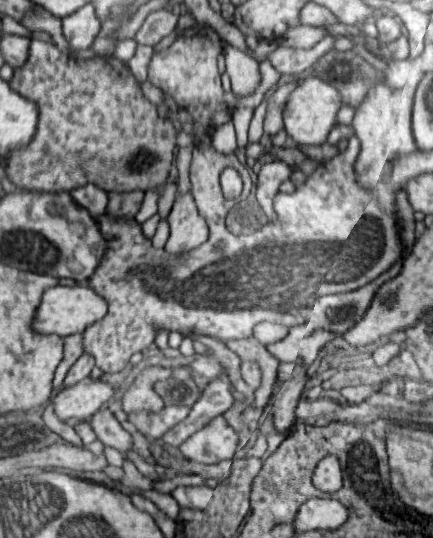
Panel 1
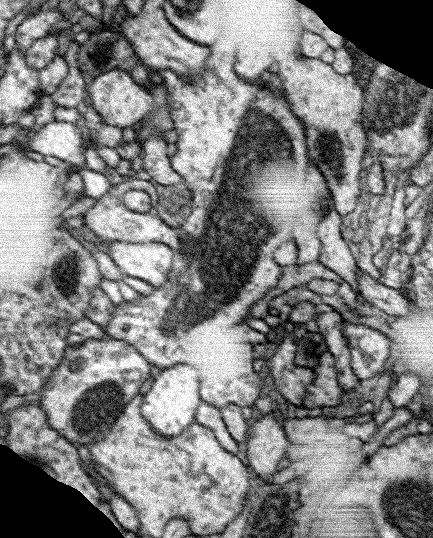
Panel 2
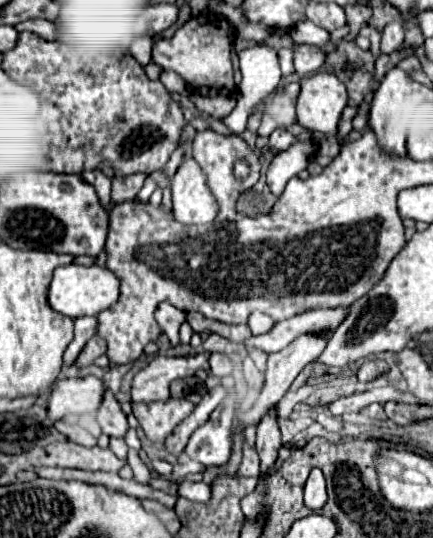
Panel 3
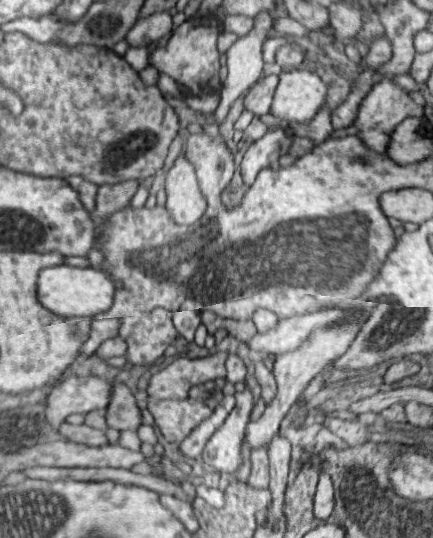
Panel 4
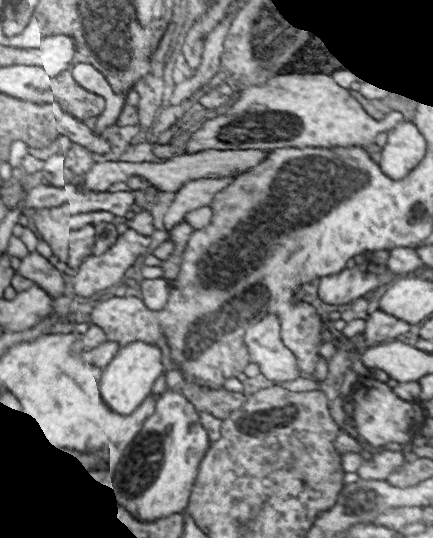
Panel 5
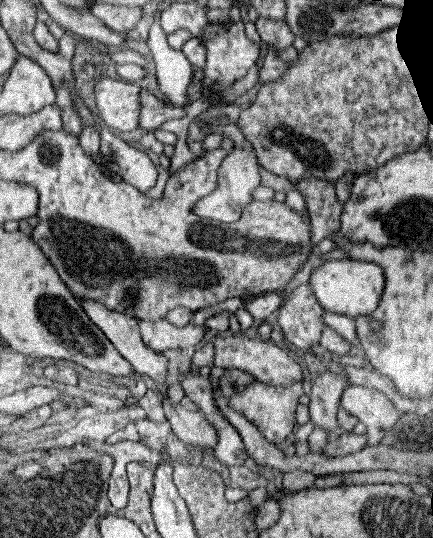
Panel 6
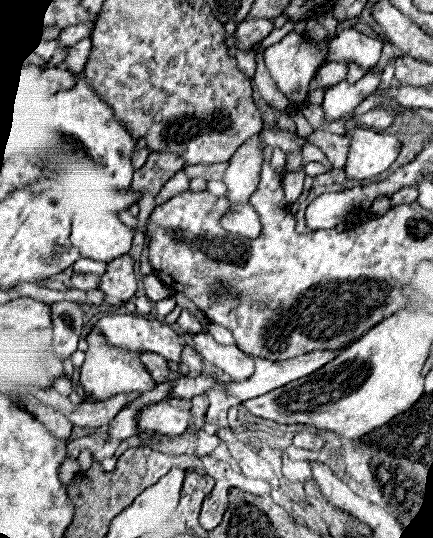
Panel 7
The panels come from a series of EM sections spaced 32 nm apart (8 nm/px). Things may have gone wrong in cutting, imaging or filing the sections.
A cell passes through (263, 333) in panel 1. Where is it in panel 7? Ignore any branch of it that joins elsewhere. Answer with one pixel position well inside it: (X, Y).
(222, 336)

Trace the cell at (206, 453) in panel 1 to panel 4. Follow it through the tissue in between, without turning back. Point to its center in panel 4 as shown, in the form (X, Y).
(225, 453)

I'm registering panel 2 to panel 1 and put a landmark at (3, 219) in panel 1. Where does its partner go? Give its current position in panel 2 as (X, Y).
(61, 413)

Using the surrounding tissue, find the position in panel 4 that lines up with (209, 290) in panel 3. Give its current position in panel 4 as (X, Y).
(199, 294)

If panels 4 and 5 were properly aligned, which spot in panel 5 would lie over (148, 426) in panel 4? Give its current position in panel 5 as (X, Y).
(36, 241)

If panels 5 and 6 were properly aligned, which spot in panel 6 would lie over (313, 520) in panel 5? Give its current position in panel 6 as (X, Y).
(357, 40)

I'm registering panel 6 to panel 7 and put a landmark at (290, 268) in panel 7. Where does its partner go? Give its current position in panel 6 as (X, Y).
(145, 228)

